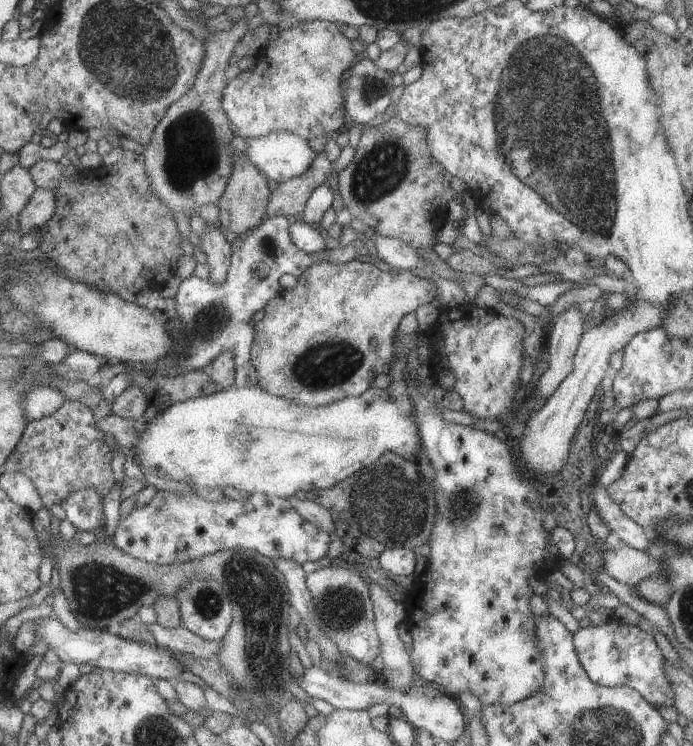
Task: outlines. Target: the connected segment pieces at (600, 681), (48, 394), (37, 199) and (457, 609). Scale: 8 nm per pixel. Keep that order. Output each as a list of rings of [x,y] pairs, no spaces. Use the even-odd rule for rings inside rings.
[[[608,621],[600,626],[580,627],[573,634],[572,641],[592,682],[603,687],[628,685],[656,708],[672,707],[675,703],[675,692],[664,674],[666,660],[650,633],[638,626]]]
[[[50,386],[34,387],[25,395],[25,411],[29,422],[52,416],[66,400],[64,393]]]
[[[37,187],[31,201],[24,207],[19,216],[20,232],[27,233],[30,229],[40,229],[55,215],[57,200],[55,192]]]
[[[419,381],[416,382],[416,386],[409,393],[414,408],[413,413],[418,423],[419,434],[423,440],[422,444],[426,449],[427,458],[437,472],[435,480],[432,481],[437,504],[437,517],[429,540],[432,547],[428,558],[429,566],[425,568],[420,576],[416,577],[413,587],[408,592],[406,600],[404,600],[409,618],[406,628],[413,636],[413,649],[410,653],[413,672],[419,674],[429,684],[437,686],[448,695],[454,696],[454,698],[457,698],[459,692],[468,689],[480,699],[483,705],[514,704],[523,698],[532,696],[543,685],[543,680],[546,678],[546,670],[542,668],[541,650],[538,648],[535,635],[535,615],[529,605],[530,597],[534,593],[528,585],[528,580],[532,575],[541,576],[536,568],[540,568],[547,557],[545,550],[548,546],[548,531],[543,528],[545,513],[540,507],[540,502],[538,502],[537,488],[532,482],[528,482],[530,479],[524,480],[524,474],[516,472],[518,466],[514,464],[509,448],[498,438],[483,431],[475,430],[472,426],[467,427],[446,422],[441,415],[441,404],[437,408],[432,406],[432,391],[425,395],[418,394],[418,383]]]

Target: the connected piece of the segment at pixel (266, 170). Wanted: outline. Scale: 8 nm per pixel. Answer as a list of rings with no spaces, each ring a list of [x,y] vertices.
[[[271,132],[244,139],[248,160],[268,178],[281,183],[307,172],[317,155],[306,139],[291,132]]]

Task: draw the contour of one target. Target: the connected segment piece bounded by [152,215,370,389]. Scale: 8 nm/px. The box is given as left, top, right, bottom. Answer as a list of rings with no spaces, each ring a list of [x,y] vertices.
[[[284,215],[266,218],[262,224],[244,236],[238,236],[237,241],[232,244],[231,263],[226,273],[224,282],[213,283],[210,280],[200,280],[196,275],[184,279],[173,298],[175,302],[177,318],[183,323],[182,337],[173,340],[173,350],[171,354],[176,355],[176,362],[171,367],[166,366],[152,373],[160,377],[174,377],[194,370],[208,370],[210,364],[214,362],[218,355],[225,352],[231,352],[235,362],[235,382],[238,388],[255,387],[258,385],[259,376],[251,363],[251,346],[255,337],[255,322],[252,316],[258,310],[264,310],[265,306],[280,292],[278,280],[283,274],[292,274],[297,279],[302,272],[312,265],[323,262],[332,264],[344,264],[351,261],[359,254],[370,254],[368,248],[363,251],[357,251],[352,244],[335,249],[324,249],[317,253],[305,253],[300,250],[291,239],[289,231],[290,222]]]

